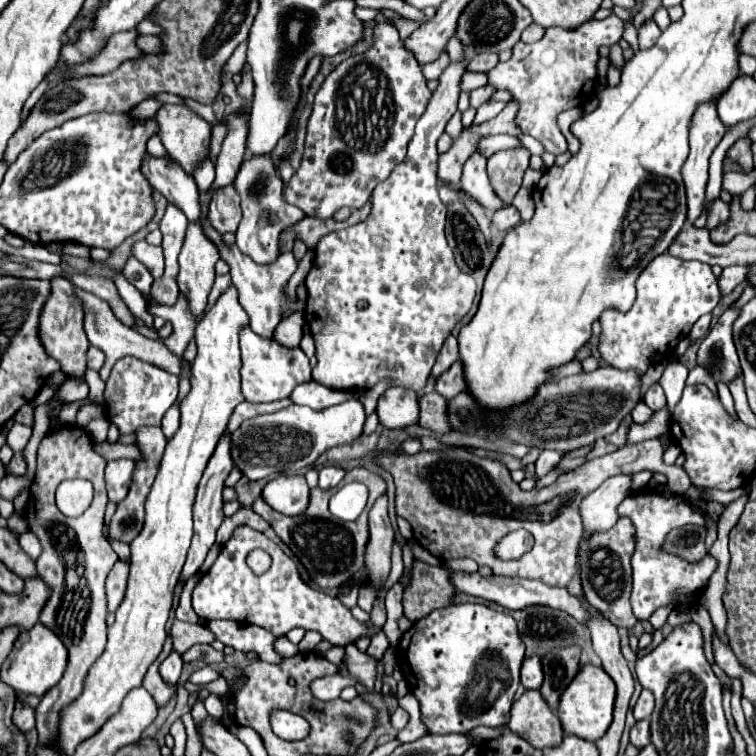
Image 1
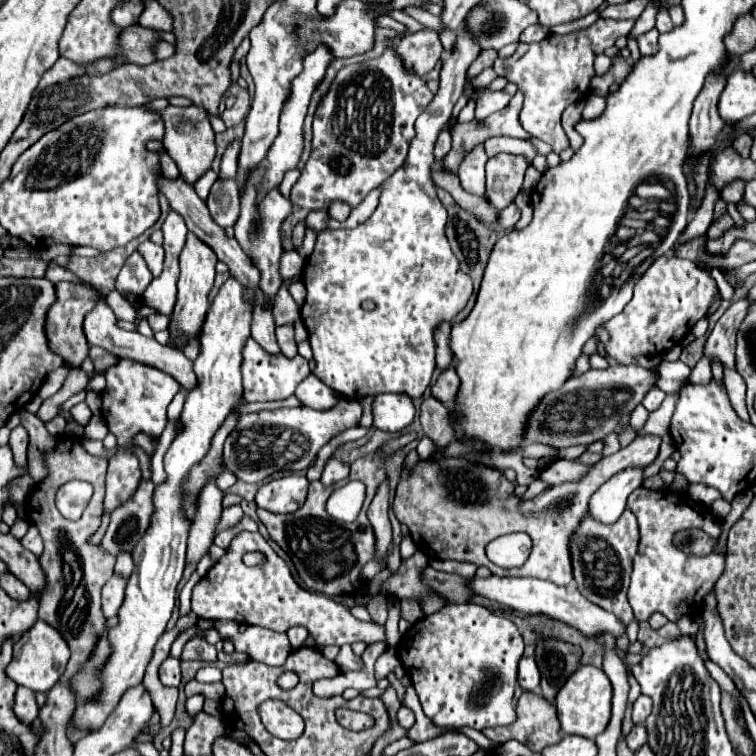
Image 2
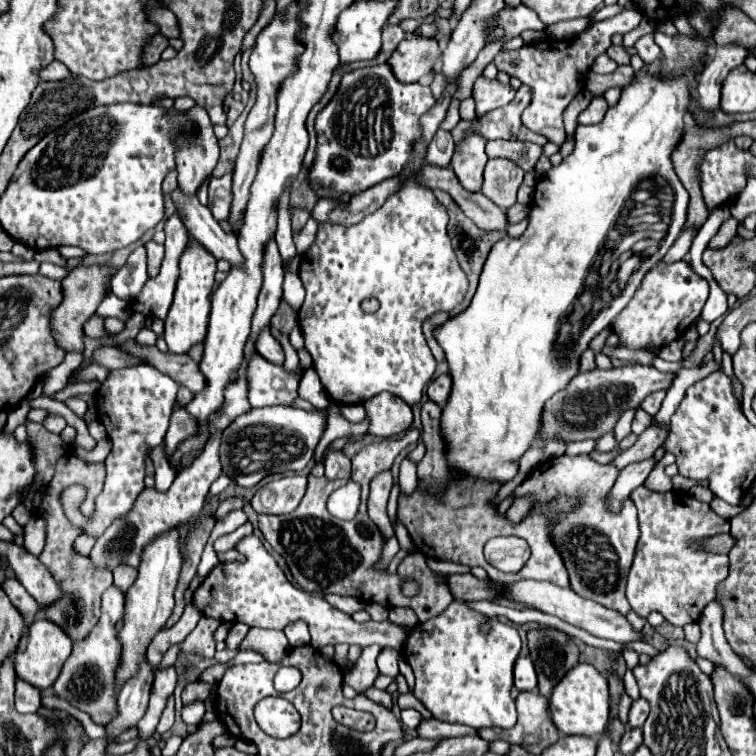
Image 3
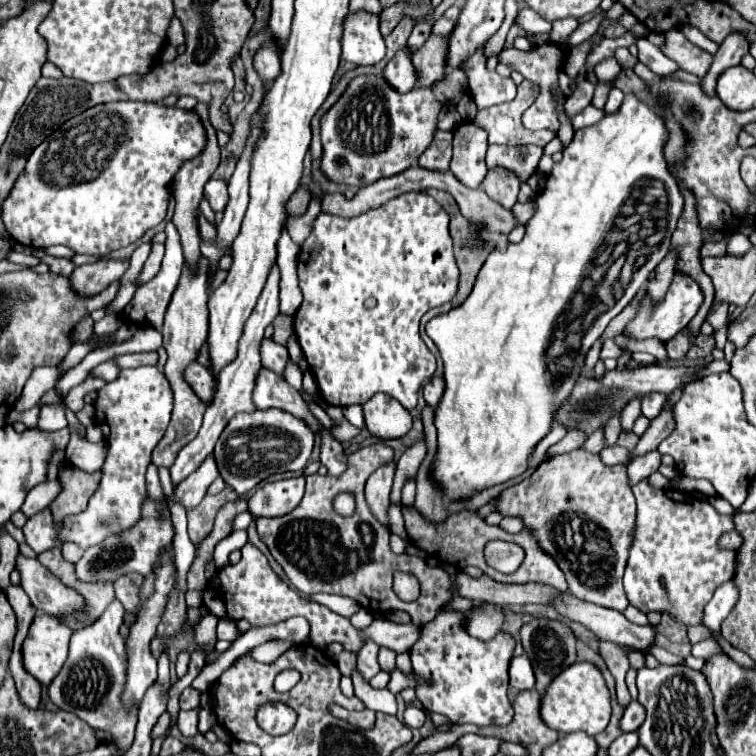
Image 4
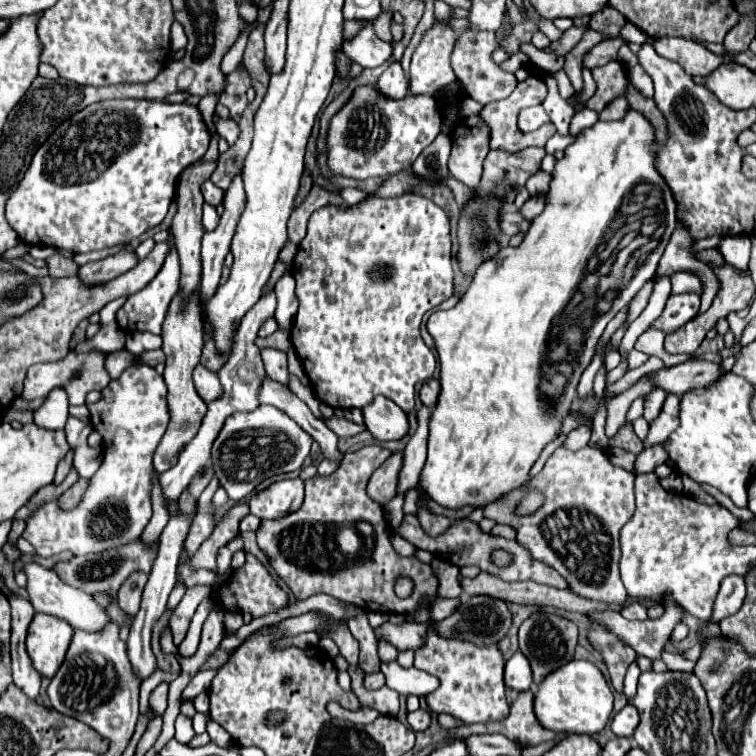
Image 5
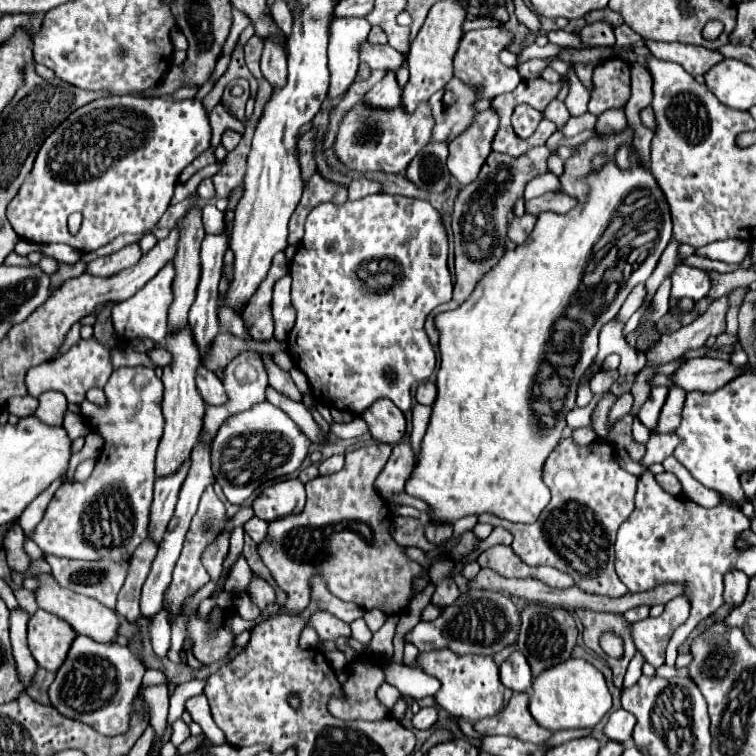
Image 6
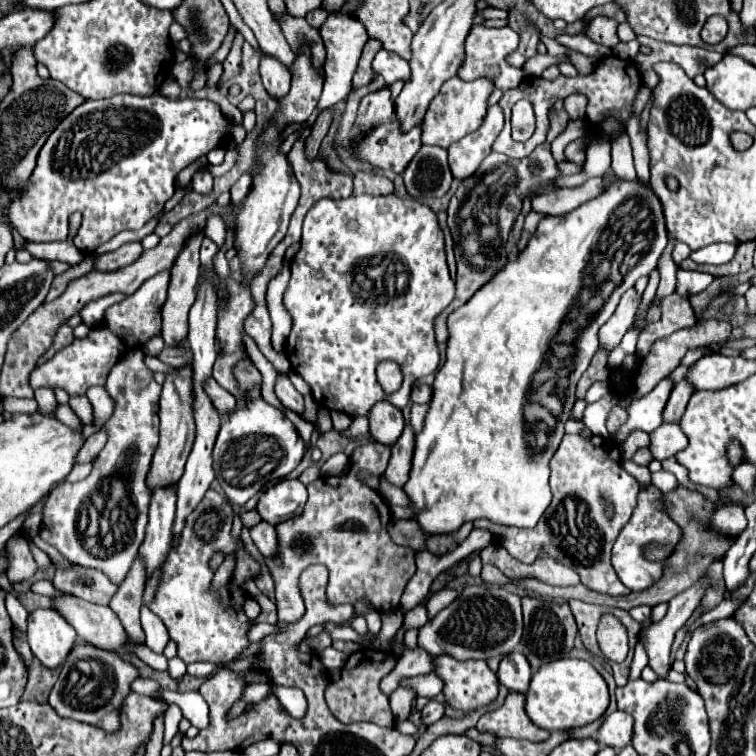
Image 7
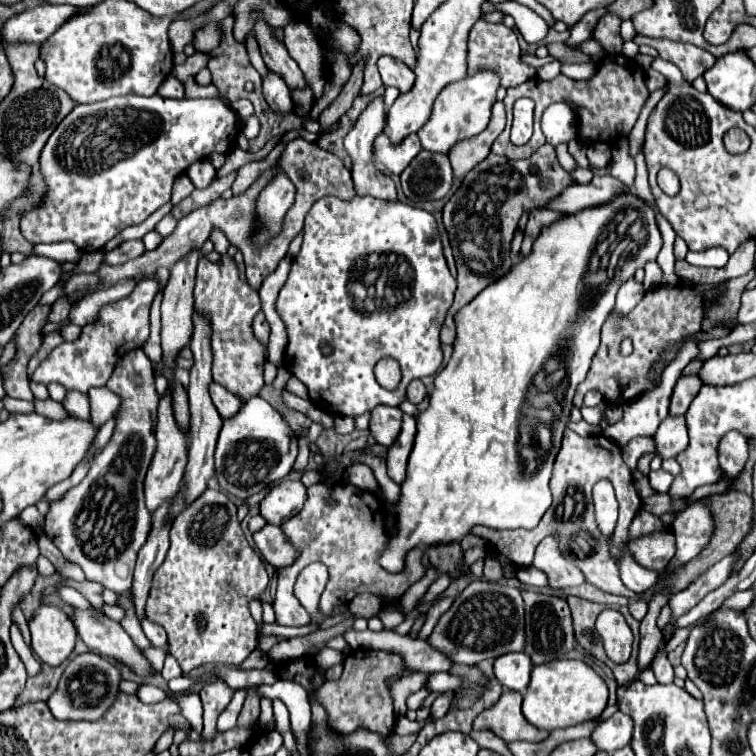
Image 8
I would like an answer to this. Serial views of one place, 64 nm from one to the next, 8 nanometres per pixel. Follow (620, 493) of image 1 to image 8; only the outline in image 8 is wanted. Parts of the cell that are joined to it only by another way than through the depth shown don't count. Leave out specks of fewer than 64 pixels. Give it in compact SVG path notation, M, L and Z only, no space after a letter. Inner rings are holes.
M668 416L656 436L656 446L658 446L658 456L662 458L674 458L678 456L680 450L688 446L688 426L686 426L686 416Z

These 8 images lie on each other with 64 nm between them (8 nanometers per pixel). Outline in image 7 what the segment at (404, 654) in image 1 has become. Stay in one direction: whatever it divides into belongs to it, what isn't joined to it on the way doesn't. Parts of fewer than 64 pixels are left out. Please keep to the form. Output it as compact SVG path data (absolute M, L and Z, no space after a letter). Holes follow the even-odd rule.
M436 656L436 674L444 680L446 704L472 712L498 696L498 678L484 660L458 662L450 656Z

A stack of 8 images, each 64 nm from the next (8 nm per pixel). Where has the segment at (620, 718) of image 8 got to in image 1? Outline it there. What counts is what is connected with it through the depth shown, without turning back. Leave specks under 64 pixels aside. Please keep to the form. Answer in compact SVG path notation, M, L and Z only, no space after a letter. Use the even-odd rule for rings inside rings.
M642 690L636 706L634 706L634 718L636 720L648 720L654 710L654 696L648 690Z

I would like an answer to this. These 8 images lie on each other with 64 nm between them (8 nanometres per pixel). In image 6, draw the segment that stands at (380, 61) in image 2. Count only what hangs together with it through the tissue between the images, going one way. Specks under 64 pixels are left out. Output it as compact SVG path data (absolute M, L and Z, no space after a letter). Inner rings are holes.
M358 102L354 110L350 110L338 130L334 150L336 156L358 172L392 172L404 174L410 160L428 144L428 136L432 134L432 116L428 104L420 104L412 116L404 112L400 106L396 112L368 112L364 102Z

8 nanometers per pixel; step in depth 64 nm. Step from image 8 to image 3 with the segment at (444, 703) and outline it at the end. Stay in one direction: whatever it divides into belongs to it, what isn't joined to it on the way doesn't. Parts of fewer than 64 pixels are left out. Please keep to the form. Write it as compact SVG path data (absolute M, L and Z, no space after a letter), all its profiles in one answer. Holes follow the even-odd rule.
M412 708L402 710L402 724L404 724L406 728L418 728L420 720L422 720L422 716L420 716L418 710L412 710Z

